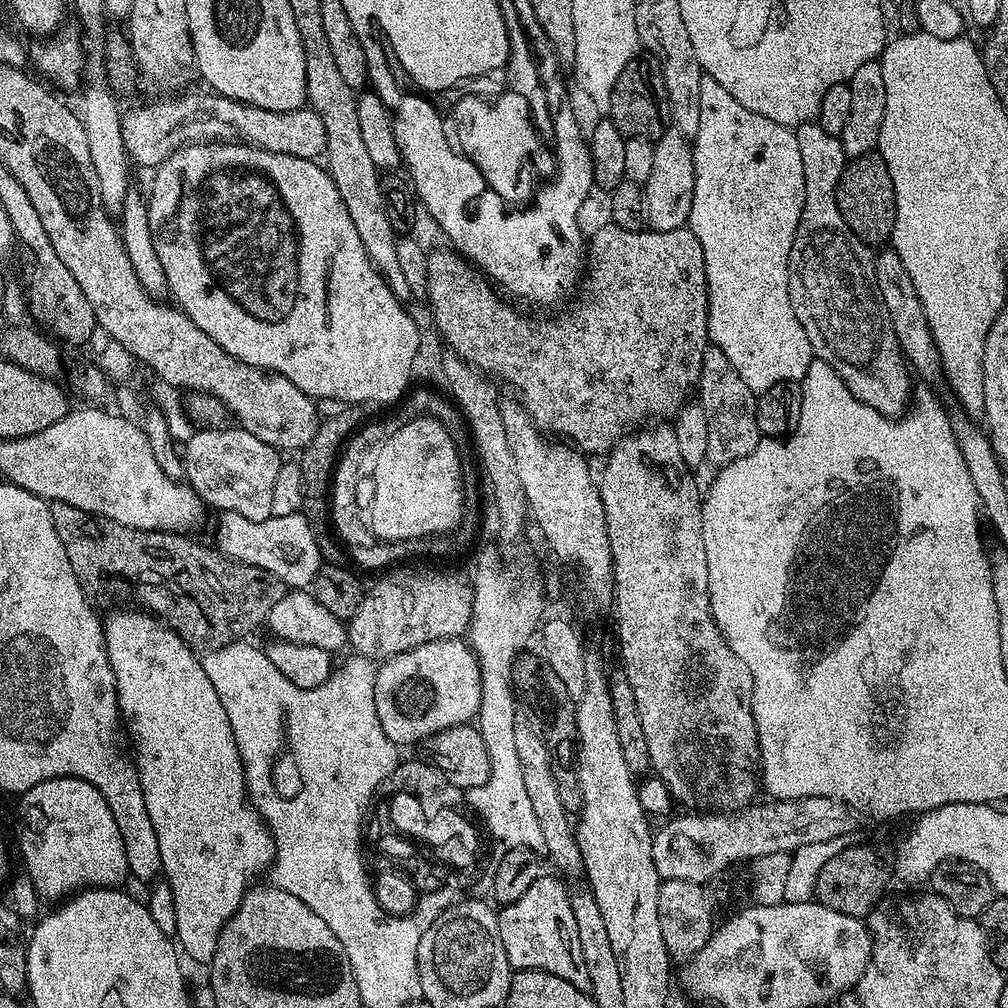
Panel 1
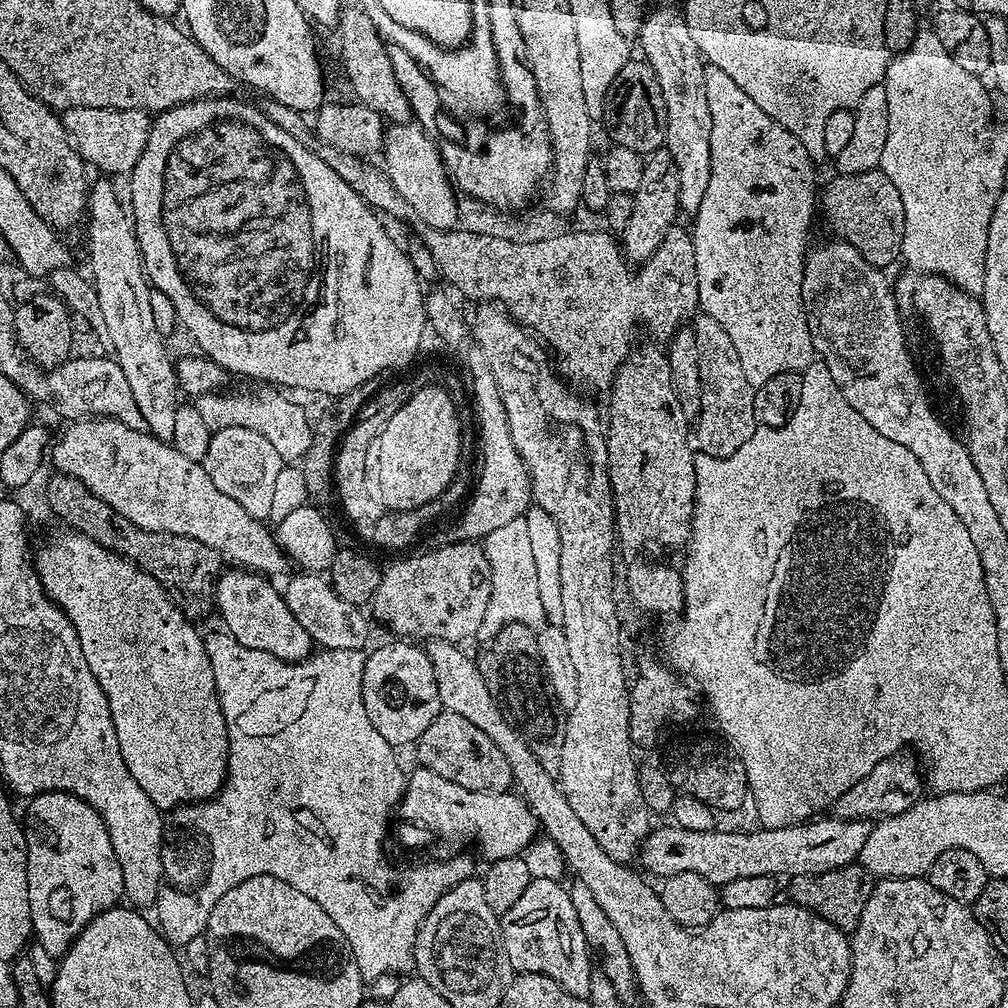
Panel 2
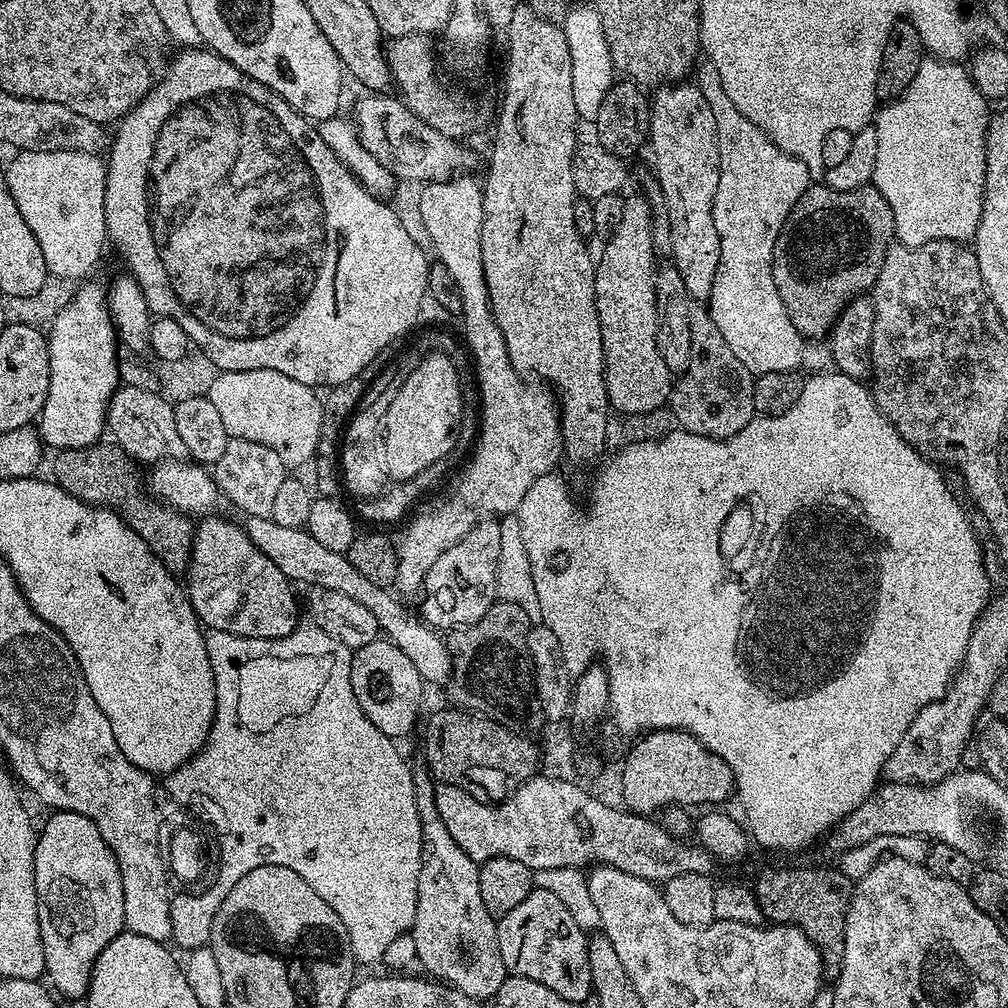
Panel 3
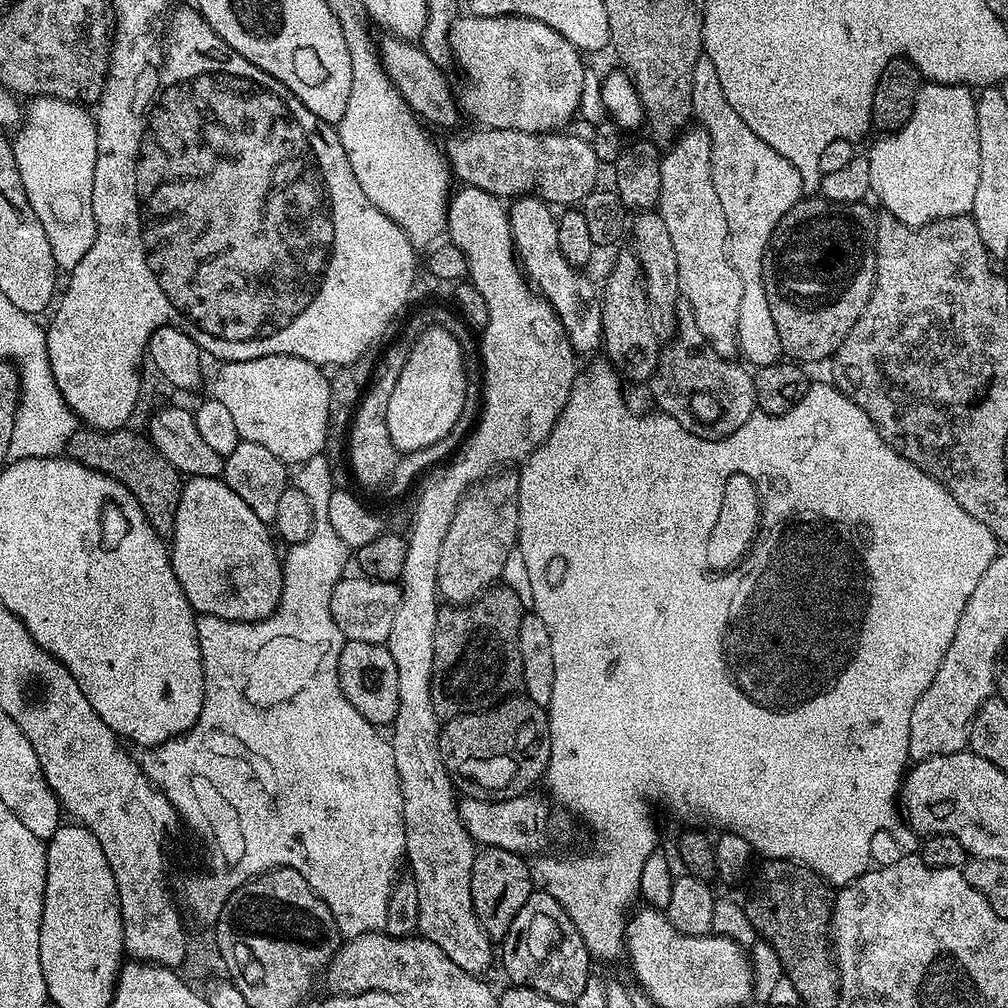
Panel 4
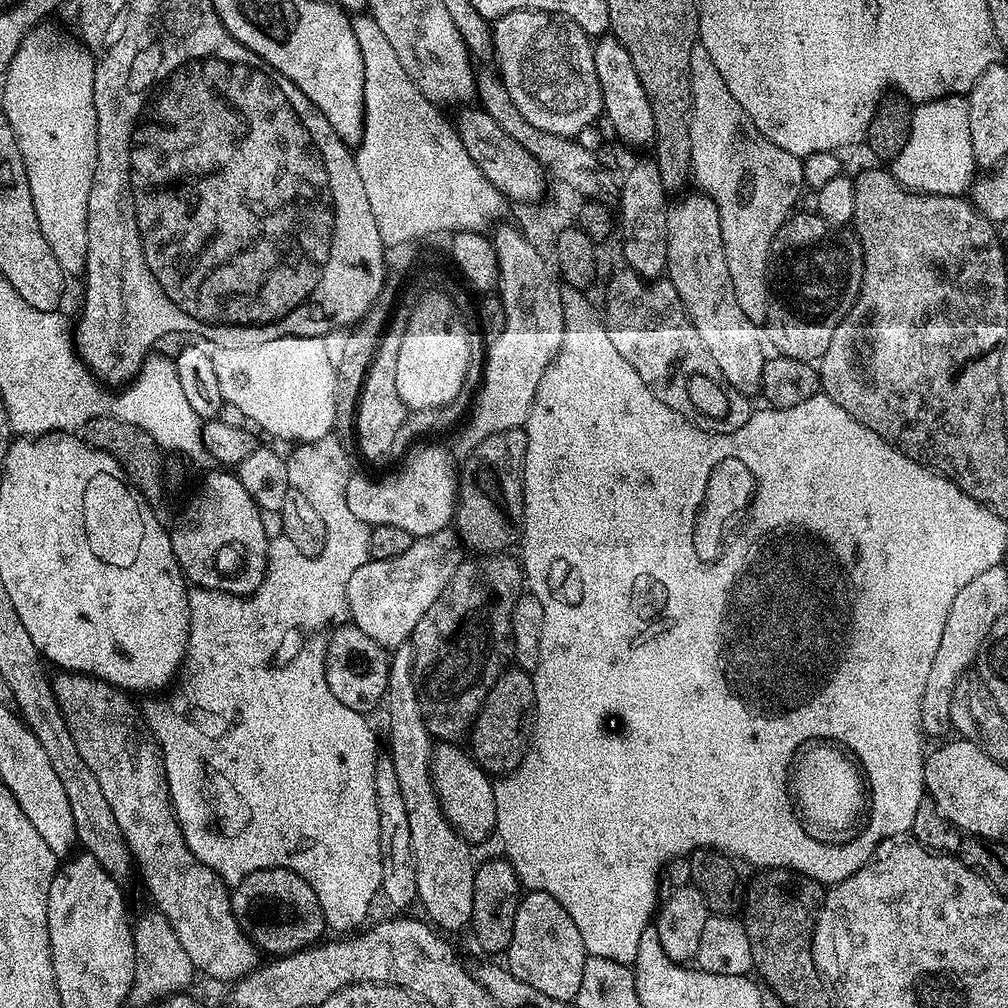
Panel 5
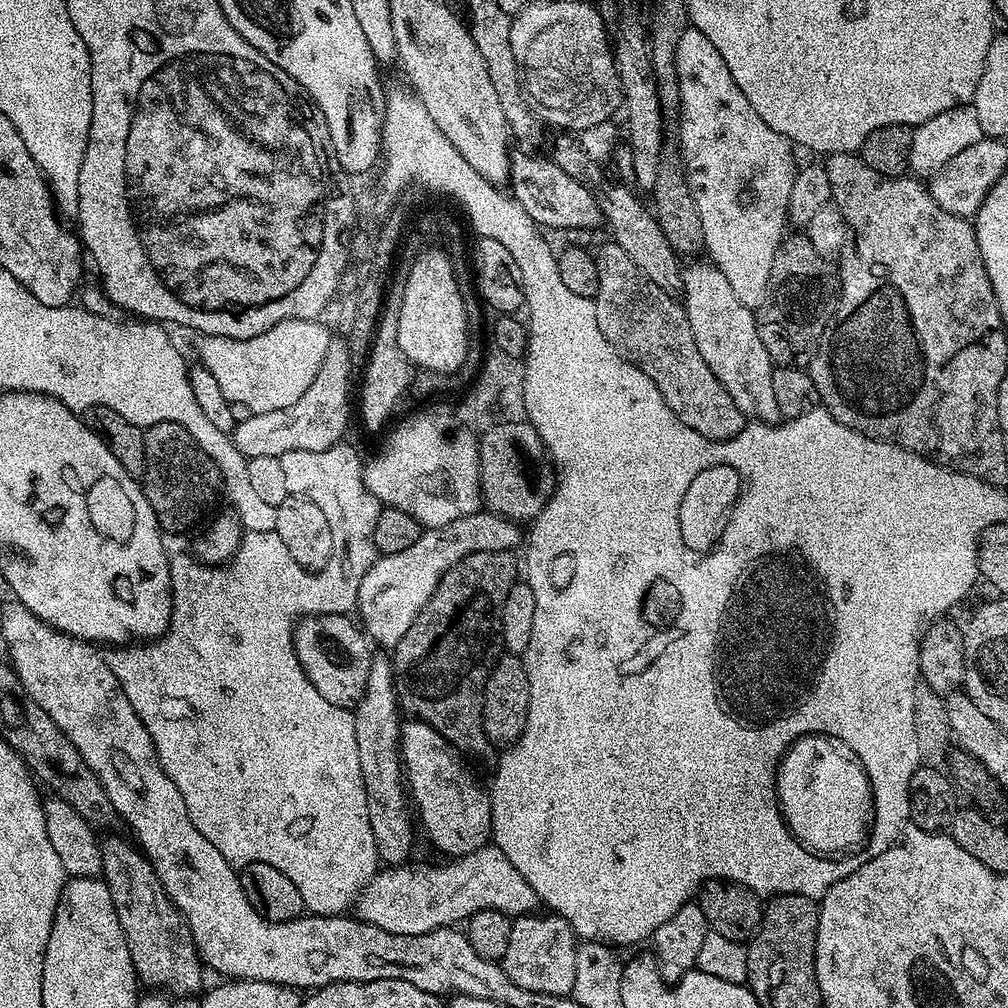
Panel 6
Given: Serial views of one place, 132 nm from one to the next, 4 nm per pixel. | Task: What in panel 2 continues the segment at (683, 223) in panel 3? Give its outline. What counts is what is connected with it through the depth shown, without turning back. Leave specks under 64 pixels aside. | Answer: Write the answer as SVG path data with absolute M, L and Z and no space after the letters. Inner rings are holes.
M679 7L654 8L640 23L638 43L644 51L641 52L643 59L656 71L658 90L662 90L662 102L666 106L664 147L678 168L680 212L695 214L710 184L710 108L706 106L704 85L706 61L698 46L694 46L694 38L690 38L690 26L684 21L683 11Z

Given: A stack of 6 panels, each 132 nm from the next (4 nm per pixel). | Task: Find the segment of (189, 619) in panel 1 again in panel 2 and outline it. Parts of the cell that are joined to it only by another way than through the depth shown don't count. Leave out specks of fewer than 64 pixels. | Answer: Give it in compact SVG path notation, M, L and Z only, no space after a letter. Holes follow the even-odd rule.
M63 474L53 475L48 484L48 504L61 520L65 529L81 532L91 540L104 544L111 552L134 561L138 567L150 574L171 596L172 601L190 618L197 618L214 604L216 577L222 571L222 558L210 546L202 546L194 538L182 534L151 532L136 528L129 520L122 518L102 498L95 496L78 478Z

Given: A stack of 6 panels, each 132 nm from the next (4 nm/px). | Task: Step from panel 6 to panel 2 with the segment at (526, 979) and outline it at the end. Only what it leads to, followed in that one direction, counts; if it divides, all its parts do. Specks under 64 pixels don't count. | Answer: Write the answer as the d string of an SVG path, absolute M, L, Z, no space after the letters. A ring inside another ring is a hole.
M550 878L532 879L530 886L499 917L500 940L513 973L533 972L554 978L562 990L587 998L590 994L590 978L594 960L588 951L588 943L578 926L578 914L574 914L574 902L570 902L568 888L561 881Z

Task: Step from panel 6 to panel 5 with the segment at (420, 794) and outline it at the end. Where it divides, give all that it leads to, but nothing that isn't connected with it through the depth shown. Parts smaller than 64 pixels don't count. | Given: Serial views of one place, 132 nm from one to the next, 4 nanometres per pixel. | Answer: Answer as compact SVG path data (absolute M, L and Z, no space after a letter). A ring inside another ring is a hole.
M440 742L432 749L432 781L440 799L442 810L450 826L469 845L480 844L496 831L496 807L494 806L494 780L489 773L476 765L467 751L452 742Z

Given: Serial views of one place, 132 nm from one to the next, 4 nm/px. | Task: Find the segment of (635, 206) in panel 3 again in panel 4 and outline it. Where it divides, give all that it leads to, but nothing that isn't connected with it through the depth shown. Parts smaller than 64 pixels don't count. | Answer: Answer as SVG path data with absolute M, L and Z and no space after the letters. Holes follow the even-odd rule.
M621 251L608 280L602 284L600 313L602 348L603 351L608 351L607 359L621 377L628 379L629 376L632 380L651 381L660 361L662 344L654 334L654 326L650 326L648 299L644 294L644 273L640 271L640 263L631 251Z

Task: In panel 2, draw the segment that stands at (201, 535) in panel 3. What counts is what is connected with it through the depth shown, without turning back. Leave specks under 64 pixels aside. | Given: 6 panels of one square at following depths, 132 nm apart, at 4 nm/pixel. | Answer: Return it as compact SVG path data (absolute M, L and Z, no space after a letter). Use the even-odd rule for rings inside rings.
M232 566L221 571L216 577L214 589L214 608L220 611L223 631L233 636L242 646L250 646L250 650L262 650L279 660L299 662L311 656L314 645L310 634L302 627L298 618L290 614L290 606L286 606L284 593L275 588L269 577L250 572L247 568Z

